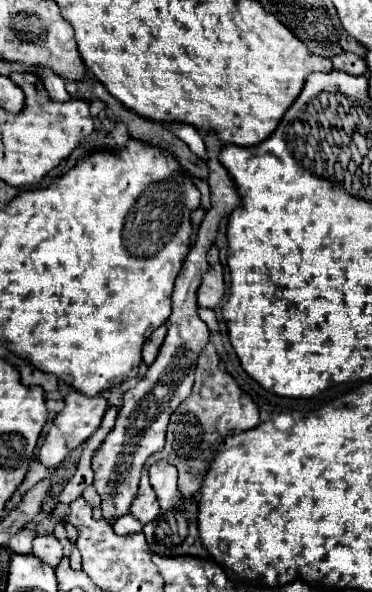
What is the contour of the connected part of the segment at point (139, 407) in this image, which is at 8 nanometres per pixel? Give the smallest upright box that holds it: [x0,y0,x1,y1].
[92,133,240,519]

